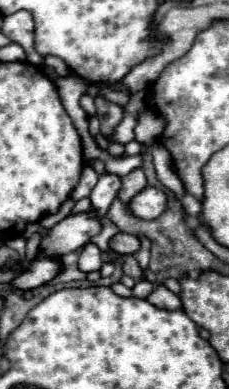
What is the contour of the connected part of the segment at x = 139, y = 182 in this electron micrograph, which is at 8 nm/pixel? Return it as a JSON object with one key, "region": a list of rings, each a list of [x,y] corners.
{"region":[[[141,167],[133,169],[129,175],[121,177],[121,189],[119,189],[119,199],[127,205],[131,201],[133,195],[137,195],[143,187],[147,187],[147,181],[145,181],[145,173]]]}

